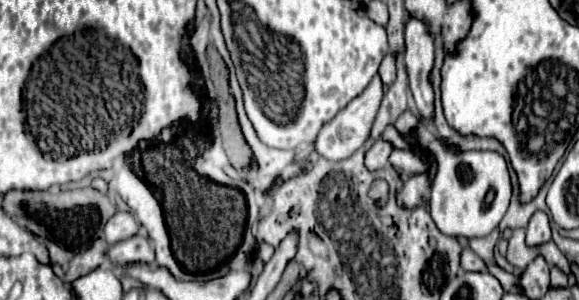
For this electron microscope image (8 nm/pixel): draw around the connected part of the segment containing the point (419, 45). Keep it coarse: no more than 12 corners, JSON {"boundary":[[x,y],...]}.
{"boundary":[[406,23],[404,59],[420,119],[434,119],[434,39]]}

